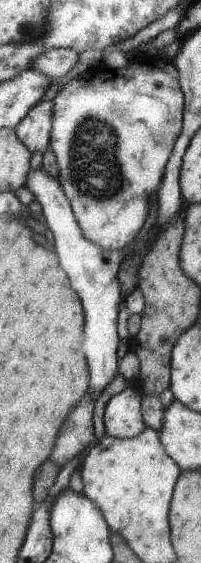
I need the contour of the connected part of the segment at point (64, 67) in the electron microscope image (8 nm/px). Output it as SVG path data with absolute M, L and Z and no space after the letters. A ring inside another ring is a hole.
M54 48L37 55L31 59L29 69L37 71L39 75L45 75L47 79L55 79L69 72L75 65L78 52L69 48Z

